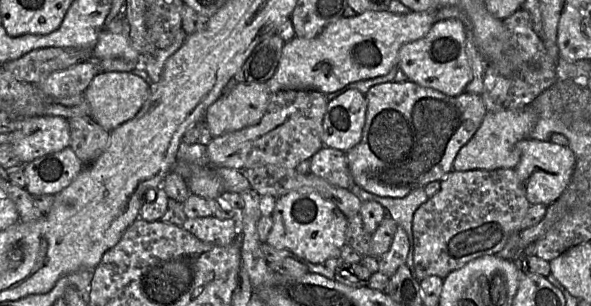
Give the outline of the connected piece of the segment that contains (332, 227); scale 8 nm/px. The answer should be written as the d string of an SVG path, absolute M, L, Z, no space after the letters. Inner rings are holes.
M297 189L278 197L271 217L273 225L266 244L275 249L287 249L310 263L323 265L346 244L346 216L336 204L314 190Z

